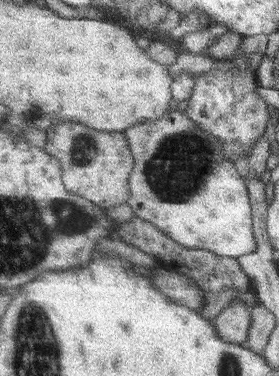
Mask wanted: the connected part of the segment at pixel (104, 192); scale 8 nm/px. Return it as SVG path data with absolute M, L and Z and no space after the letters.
M72 121L56 123L56 126L52 125L46 131L47 142L43 148L61 162L64 182L69 191L98 203L106 210L110 206L128 203L129 178L135 162L124 132L96 130Z

